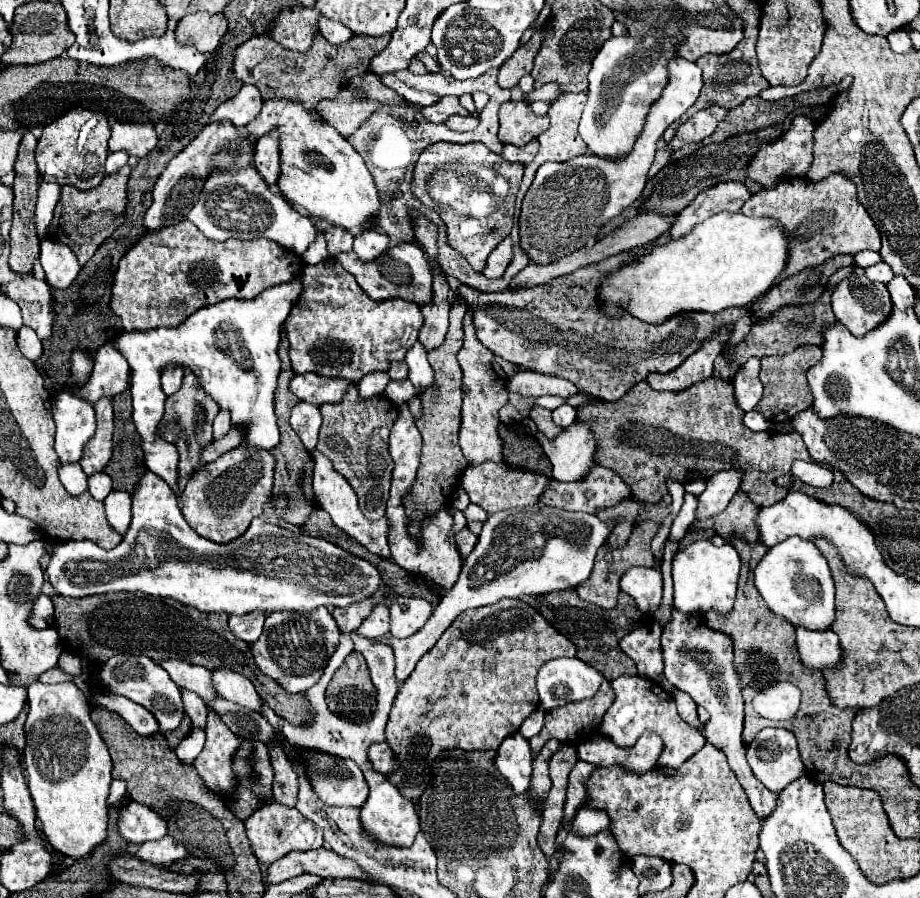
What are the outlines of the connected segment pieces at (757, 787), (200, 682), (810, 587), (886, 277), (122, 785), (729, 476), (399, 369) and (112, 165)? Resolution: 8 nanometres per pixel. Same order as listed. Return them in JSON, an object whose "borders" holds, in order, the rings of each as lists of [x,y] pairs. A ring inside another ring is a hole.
{"borders":[[[[676,608],[672,610],[672,618],[662,634],[662,650],[664,650],[664,676],[666,680],[694,680],[692,696],[694,702],[710,712],[710,722],[706,724],[706,740],[724,750],[730,768],[734,770],[738,782],[748,794],[748,800],[764,820],[774,806],[778,804],[778,794],[772,794],[768,788],[754,778],[748,762],[746,762],[746,746],[742,744],[742,724],[744,724],[744,700],[742,686],[738,674],[734,670],[734,644],[730,638],[718,630],[706,626],[704,616],[682,616]]],[[[164,660],[160,662],[160,666],[168,672],[174,684],[178,684],[178,688],[192,690],[208,702],[216,696],[216,690],[210,682],[210,670],[206,670],[204,666],[196,666],[186,660]]],[[[798,536],[786,538],[782,544],[770,548],[754,568],[756,590],[768,608],[790,620],[794,626],[808,630],[828,630],[834,620],[834,580],[826,558],[814,542]]],[[[878,262],[878,264],[874,264],[874,266],[868,266],[868,268],[866,268],[866,278],[868,278],[868,280],[872,280],[872,282],[888,284],[888,282],[894,278],[894,274],[892,274],[892,268],[890,268],[888,264]]],[[[112,780],[108,804],[118,804],[124,794],[126,794],[126,782],[124,782],[124,780]]],[[[736,468],[722,470],[712,478],[708,478],[706,490],[698,496],[696,518],[700,520],[700,518],[710,518],[714,514],[720,514],[728,506],[732,496],[738,492],[740,482],[742,482],[742,472],[738,472]]],[[[402,360],[402,362],[394,362],[394,364],[390,364],[390,370],[388,370],[388,374],[390,374],[390,378],[392,378],[392,380],[404,380],[404,378],[408,376],[406,362]]],[[[110,152],[106,160],[106,174],[118,172],[118,168],[122,168],[126,162],[128,162],[128,152]]]]}

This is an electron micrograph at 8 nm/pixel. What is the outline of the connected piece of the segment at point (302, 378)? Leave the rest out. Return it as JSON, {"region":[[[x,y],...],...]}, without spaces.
{"region":[[[314,372],[298,374],[290,382],[290,390],[298,396],[298,400],[310,402],[314,406],[322,406],[324,402],[340,402],[348,388],[346,380],[336,378],[334,386],[330,378],[322,378]]]}

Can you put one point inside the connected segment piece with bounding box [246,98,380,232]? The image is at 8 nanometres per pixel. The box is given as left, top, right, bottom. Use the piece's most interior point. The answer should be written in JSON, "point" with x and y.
{"point":[321,173]}

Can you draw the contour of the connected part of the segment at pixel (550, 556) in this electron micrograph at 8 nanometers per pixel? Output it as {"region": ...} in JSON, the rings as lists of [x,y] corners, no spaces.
{"region":[[[540,502],[530,506],[530,508],[508,508],[508,510],[490,514],[482,526],[482,532],[478,536],[478,544],[474,546],[474,550],[470,552],[470,556],[462,564],[462,572],[460,572],[458,582],[446,592],[446,596],[442,596],[440,604],[434,608],[434,616],[430,616],[430,620],[420,628],[420,632],[416,632],[410,638],[400,640],[400,638],[386,636],[386,642],[394,648],[394,654],[396,654],[396,680],[398,680],[398,684],[406,682],[406,678],[414,670],[416,662],[438,642],[438,638],[444,634],[444,630],[464,610],[496,604],[502,598],[538,596],[544,592],[576,588],[578,584],[582,584],[592,572],[592,564],[594,564],[594,556],[596,556],[598,548],[608,540],[614,526],[616,526],[614,520],[602,522],[596,514],[568,512],[568,510],[544,506]]]}

